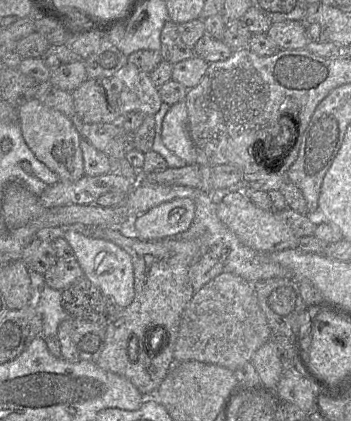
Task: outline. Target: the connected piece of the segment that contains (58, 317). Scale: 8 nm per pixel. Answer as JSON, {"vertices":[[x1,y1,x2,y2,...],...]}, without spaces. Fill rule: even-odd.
{"vertices":[[31,272,35,303,43,315,43,338,56,337,58,326,67,318,61,305,61,291,46,286,43,275]]}

